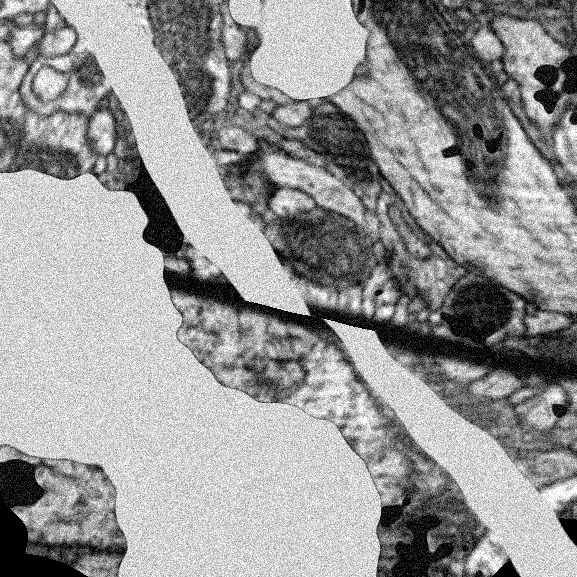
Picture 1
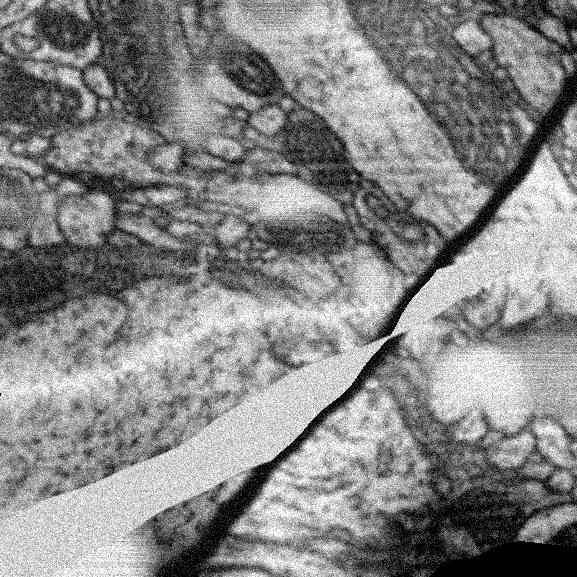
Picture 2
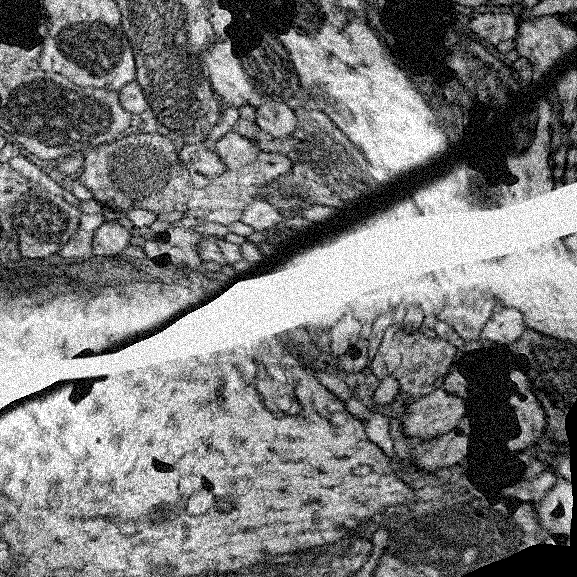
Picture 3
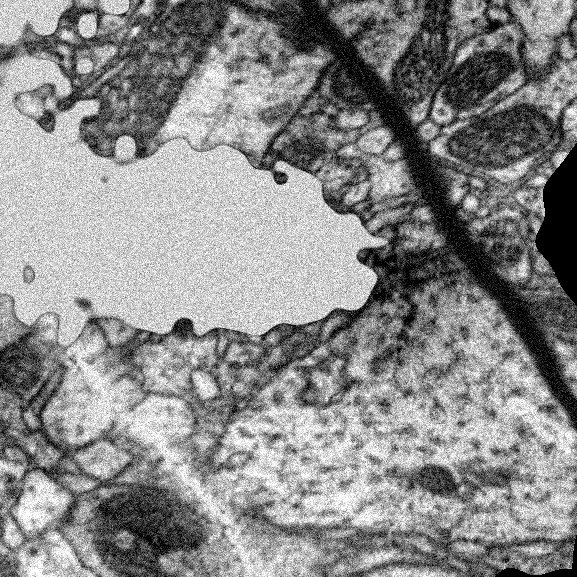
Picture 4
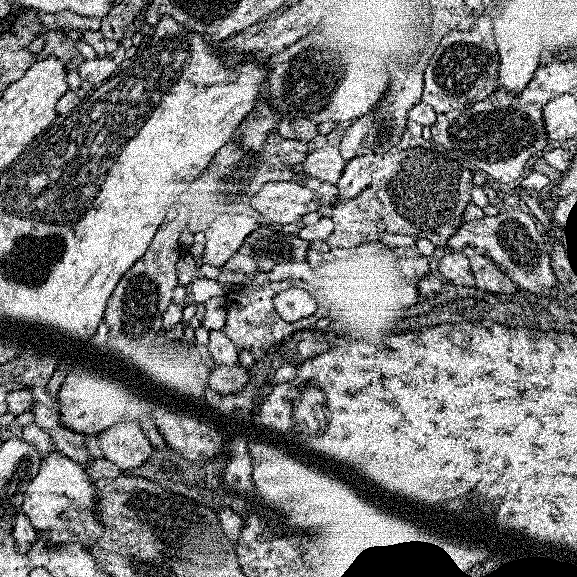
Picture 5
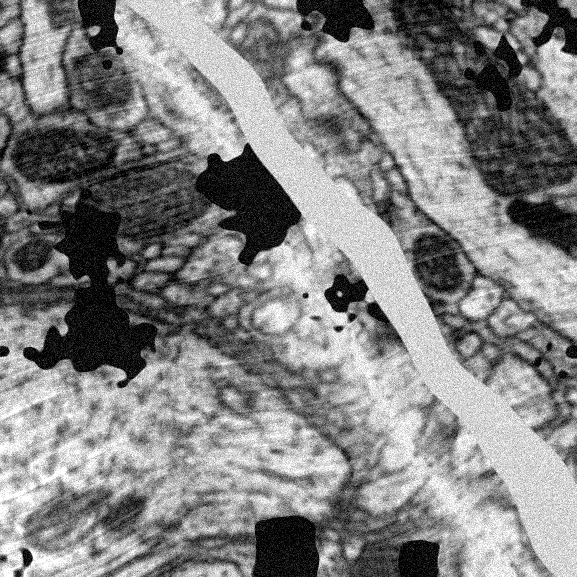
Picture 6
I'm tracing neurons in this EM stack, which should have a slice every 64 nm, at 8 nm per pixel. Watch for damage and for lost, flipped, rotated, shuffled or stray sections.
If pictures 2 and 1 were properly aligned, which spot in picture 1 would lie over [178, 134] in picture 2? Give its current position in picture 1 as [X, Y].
[205, 132]

